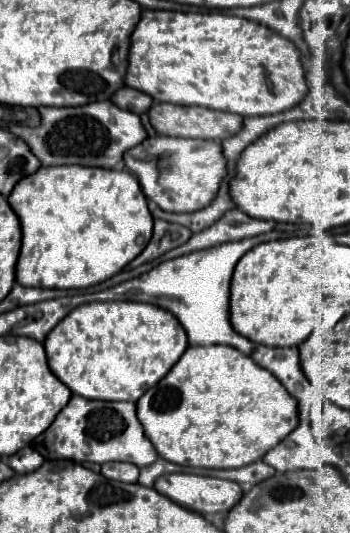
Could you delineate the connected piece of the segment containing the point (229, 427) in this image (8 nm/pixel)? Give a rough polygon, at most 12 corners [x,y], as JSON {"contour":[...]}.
{"contour":[[189,347],[137,401],[159,457],[259,461],[299,425],[277,377]]}

